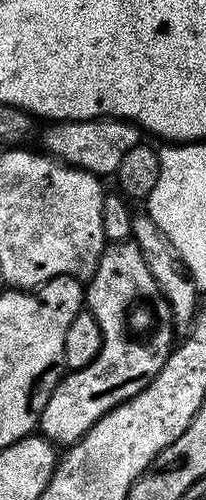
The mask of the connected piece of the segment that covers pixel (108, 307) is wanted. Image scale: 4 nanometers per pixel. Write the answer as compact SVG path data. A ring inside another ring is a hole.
M132 239L110 244L102 251L97 270L89 278L84 290L85 305L99 323L103 343L99 347L99 355L90 365L66 372L62 376L51 399L47 399L47 407L43 407L39 426L40 436L57 447L74 445L98 419L107 415L107 411L139 395L139 391L143 391L143 387L147 387L153 382L155 375L159 375L159 371L167 363L169 354L175 348L173 313L151 276L151 271L147 271L147 263L143 263L143 251L139 251L139 247Z

